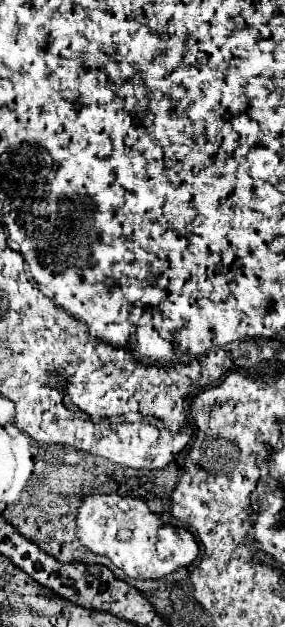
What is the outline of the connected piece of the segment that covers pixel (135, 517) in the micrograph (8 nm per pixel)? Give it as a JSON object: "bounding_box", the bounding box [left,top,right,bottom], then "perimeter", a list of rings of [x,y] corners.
{"bounding_box":[75,494,199,578],"perimeter":[[[117,494],[87,496],[77,508],[75,522],[79,542],[93,554],[107,556],[129,578],[163,578],[189,566],[199,554],[199,546],[189,530],[163,530],[165,522],[135,498],[121,498]]]}

